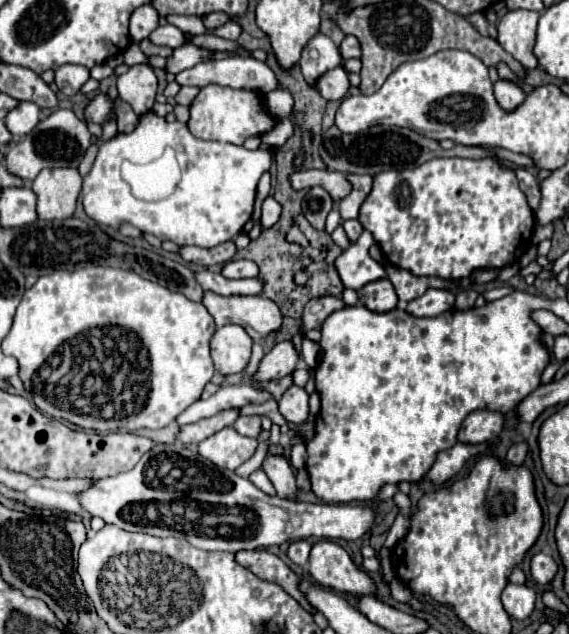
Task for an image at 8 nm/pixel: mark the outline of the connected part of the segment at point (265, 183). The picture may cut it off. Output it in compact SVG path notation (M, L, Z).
M267 171L261 176L259 180L254 203L254 211L251 219L244 225L242 232L244 231L249 233L253 228L254 224L258 220L260 220L262 202L269 196L270 189L271 189L271 175L270 172Z

